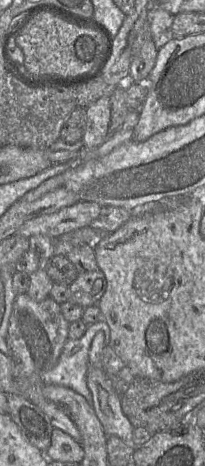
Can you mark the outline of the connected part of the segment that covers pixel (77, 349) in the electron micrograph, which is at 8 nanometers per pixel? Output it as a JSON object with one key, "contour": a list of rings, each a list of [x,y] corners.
{"contour":[[[102,320],[88,325],[85,334],[81,338],[68,339],[57,364],[42,373],[43,382],[71,388],[92,405],[93,397],[87,384],[89,350],[93,338],[101,330],[105,334],[105,340],[111,340],[109,325]]]}

